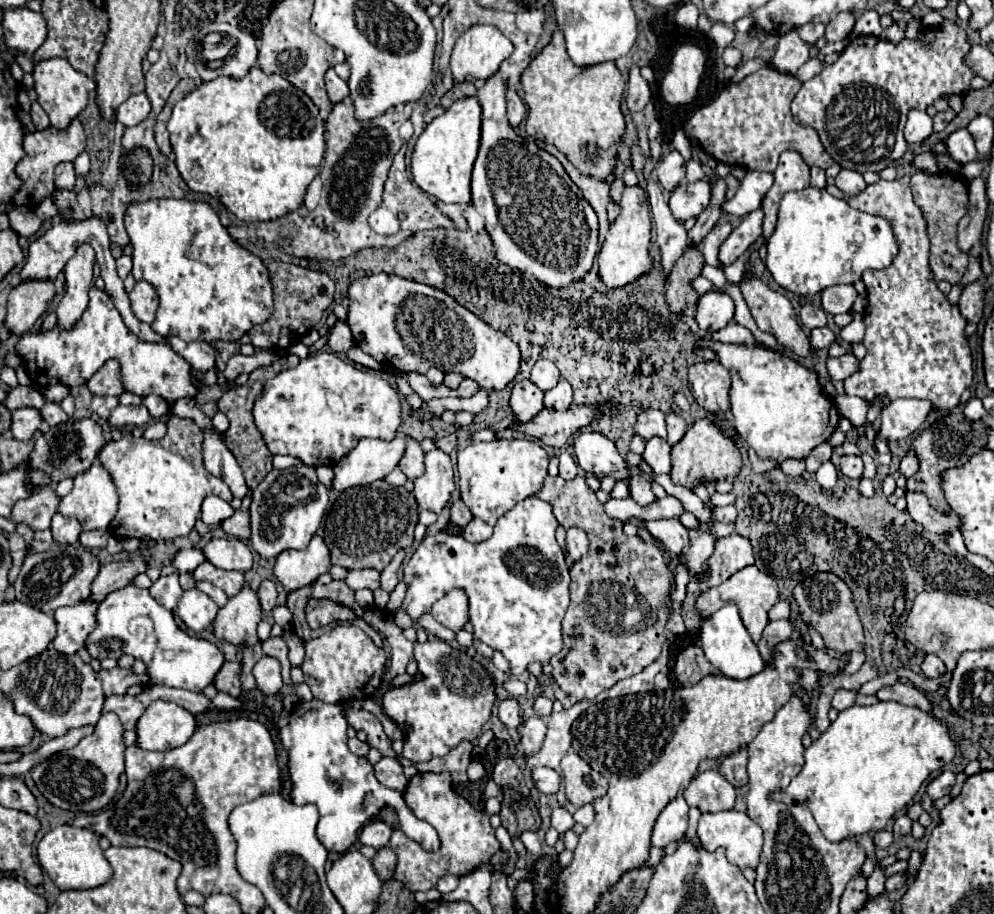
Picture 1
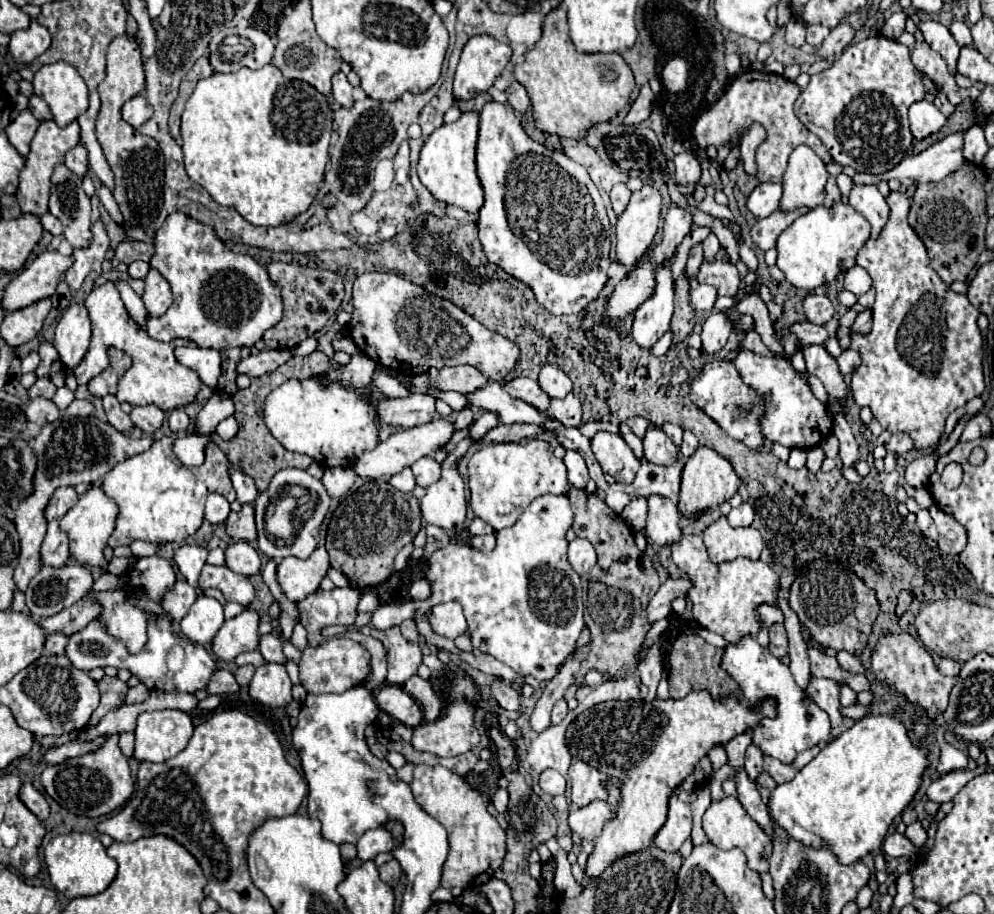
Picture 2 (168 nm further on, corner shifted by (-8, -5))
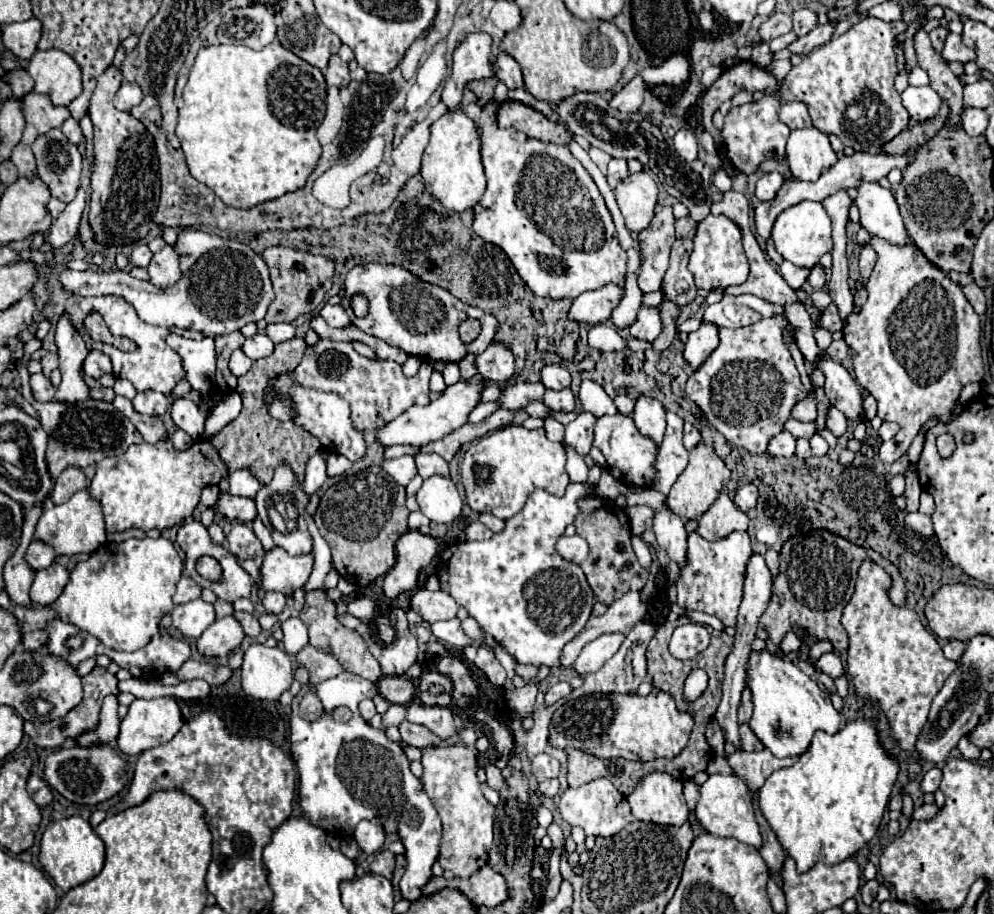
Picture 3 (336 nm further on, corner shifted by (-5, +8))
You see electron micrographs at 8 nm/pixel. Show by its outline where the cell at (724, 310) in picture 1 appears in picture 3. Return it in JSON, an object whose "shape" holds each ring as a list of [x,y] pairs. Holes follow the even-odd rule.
{"shape":[[[703,322],[697,332],[689,334],[689,340],[685,342],[683,358],[693,370],[697,370],[709,358],[709,354],[717,348],[717,344],[719,344],[717,326]]]}

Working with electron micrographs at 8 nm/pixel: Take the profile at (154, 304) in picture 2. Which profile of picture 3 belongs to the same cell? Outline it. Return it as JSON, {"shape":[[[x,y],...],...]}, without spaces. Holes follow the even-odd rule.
{"shape":[[[165,246],[161,252],[153,254],[153,260],[151,260],[147,270],[149,270],[149,276],[151,276],[151,284],[155,284],[159,288],[173,286],[181,278],[179,256],[177,256],[175,248]]]}

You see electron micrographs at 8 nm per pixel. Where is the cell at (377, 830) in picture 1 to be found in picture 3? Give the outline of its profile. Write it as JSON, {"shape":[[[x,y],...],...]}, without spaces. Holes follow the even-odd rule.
{"shape":[[[361,820],[353,836],[363,854],[375,854],[385,842],[385,832],[379,820]]]}

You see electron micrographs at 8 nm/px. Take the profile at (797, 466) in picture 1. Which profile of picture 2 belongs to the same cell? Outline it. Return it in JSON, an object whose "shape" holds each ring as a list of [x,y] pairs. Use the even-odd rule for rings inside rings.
{"shape":[[[792,449],[790,451],[790,459],[788,459],[788,467],[790,469],[806,467],[806,453],[802,449]]]}

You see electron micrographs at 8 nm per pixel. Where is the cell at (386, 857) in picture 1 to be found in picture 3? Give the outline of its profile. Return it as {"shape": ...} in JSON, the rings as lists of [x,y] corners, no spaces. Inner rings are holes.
{"shape":[[[381,850],[375,860],[369,864],[369,872],[371,874],[379,874],[387,880],[391,880],[393,876],[393,866],[395,866],[395,854],[389,850]]]}

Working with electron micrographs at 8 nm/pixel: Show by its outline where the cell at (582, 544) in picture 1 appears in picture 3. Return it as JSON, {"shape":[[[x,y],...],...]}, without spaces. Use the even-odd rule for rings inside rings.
{"shape":[[[561,536],[555,544],[555,550],[559,556],[575,564],[581,564],[589,556],[589,546],[581,536]]]}

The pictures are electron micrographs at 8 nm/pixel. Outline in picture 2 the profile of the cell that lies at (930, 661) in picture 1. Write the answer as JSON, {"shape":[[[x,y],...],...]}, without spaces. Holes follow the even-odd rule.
{"shape":[[[940,659],[940,663],[938,663],[938,671],[948,677],[956,677],[960,673],[960,669],[962,669],[962,663],[958,663],[954,659]]]}

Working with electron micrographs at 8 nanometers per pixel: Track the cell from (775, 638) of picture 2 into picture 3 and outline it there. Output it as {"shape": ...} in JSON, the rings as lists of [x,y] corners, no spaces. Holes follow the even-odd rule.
{"shape":[[[811,530],[811,534],[795,534],[785,540],[781,548],[797,548],[797,596],[793,596],[793,584],[789,584],[789,576],[785,572],[779,572],[773,580],[773,596],[759,618],[759,628],[763,628],[769,638],[765,640],[767,652],[773,656],[781,656],[781,642],[787,632],[795,628],[803,628],[805,634],[817,638],[817,640],[829,640],[835,650],[845,650],[849,644],[847,632],[841,626],[841,612],[845,598],[849,600],[857,582],[857,568],[861,566],[863,560],[871,558],[877,560],[891,576],[893,576],[893,588],[889,590],[895,598],[895,604],[901,606],[907,598],[907,588],[903,578],[899,576],[899,570],[885,560],[881,554],[855,546],[849,540],[829,532],[829,530]]]}

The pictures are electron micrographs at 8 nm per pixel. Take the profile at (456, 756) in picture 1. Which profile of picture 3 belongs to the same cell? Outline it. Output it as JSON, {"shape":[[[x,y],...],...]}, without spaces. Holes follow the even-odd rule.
{"shape":[[[401,722],[399,724],[399,732],[403,736],[403,742],[415,748],[429,748],[429,746],[437,746],[441,744],[441,740],[425,726],[419,724],[411,724],[411,722]]]}

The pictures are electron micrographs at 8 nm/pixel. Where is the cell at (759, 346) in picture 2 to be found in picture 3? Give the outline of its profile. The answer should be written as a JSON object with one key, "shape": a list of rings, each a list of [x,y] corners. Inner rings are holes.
{"shape":[[[787,316],[763,318],[751,326],[743,328],[719,328],[719,346],[705,360],[705,364],[695,370],[685,386],[687,396],[701,408],[711,426],[715,426],[729,442],[745,448],[751,454],[763,454],[767,450],[769,436],[775,436],[783,430],[783,424],[789,420],[793,406],[805,398],[805,390],[799,378],[795,360],[783,340],[783,334],[789,334],[795,340],[795,328]]]}

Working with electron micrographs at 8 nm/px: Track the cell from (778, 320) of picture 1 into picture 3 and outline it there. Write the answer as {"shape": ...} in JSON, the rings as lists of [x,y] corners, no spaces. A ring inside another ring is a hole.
{"shape":[[[823,356],[815,368],[821,368],[821,372],[825,374],[825,386],[823,388],[825,388],[829,402],[835,408],[839,408],[847,416],[847,420],[855,420],[855,422],[861,420],[867,424],[869,420],[865,416],[861,388],[851,378],[847,368],[843,368],[839,362],[831,360],[829,356]]]}

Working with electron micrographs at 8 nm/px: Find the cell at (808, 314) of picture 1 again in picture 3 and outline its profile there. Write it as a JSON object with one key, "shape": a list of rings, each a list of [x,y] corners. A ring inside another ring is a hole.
{"shape":[[[815,264],[811,268],[811,274],[809,274],[809,284],[813,290],[821,290],[825,288],[825,268],[821,264]]]}

